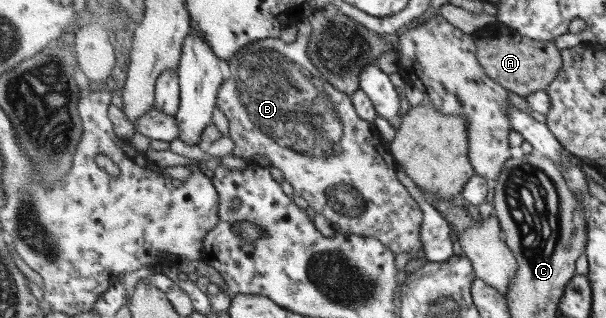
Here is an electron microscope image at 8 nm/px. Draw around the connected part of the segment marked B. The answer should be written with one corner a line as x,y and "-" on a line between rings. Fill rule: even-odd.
307,18
307,21
300,23
300,37
298,37
298,41
286,43
286,41
278,37
256,41
254,44
246,45
234,56
232,61
228,61
225,64
227,76
219,90
217,107
224,113
226,119
228,119
230,136
234,142
232,155
251,162
256,154
266,156
270,161
270,166
274,166
282,171
284,180
292,186
295,195
304,198
308,206
312,207
316,213
320,213
328,219
334,230
340,229
345,233
358,234
366,239
374,237
382,241
384,245
390,246
397,254
409,253
409,255
414,256
420,249
424,249
424,245
422,245
422,227
425,221
425,213
417,200
414,199
413,195
409,193
409,190
401,183
400,168
396,158
392,155
391,146
378,134
374,123
362,119
354,107
351,94
344,93
319,74
318,67
314,65
309,53
310,36
312,35
313,25
310,21
308,23

